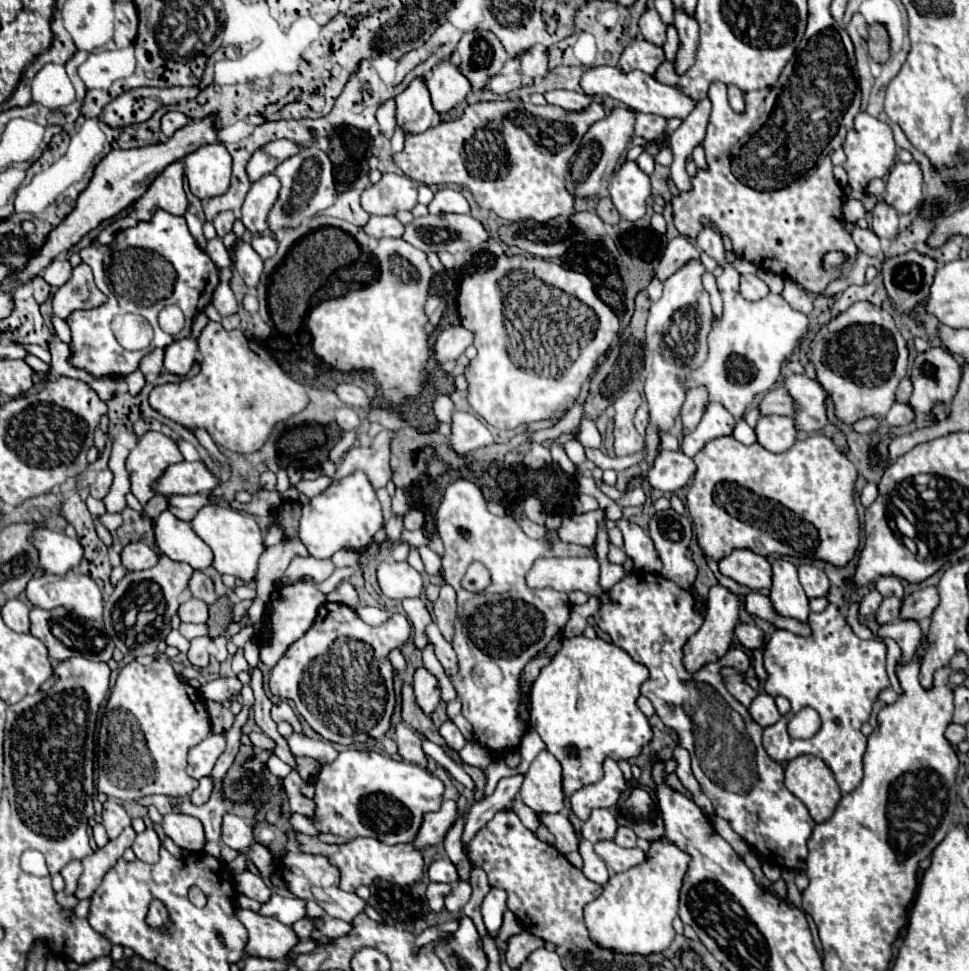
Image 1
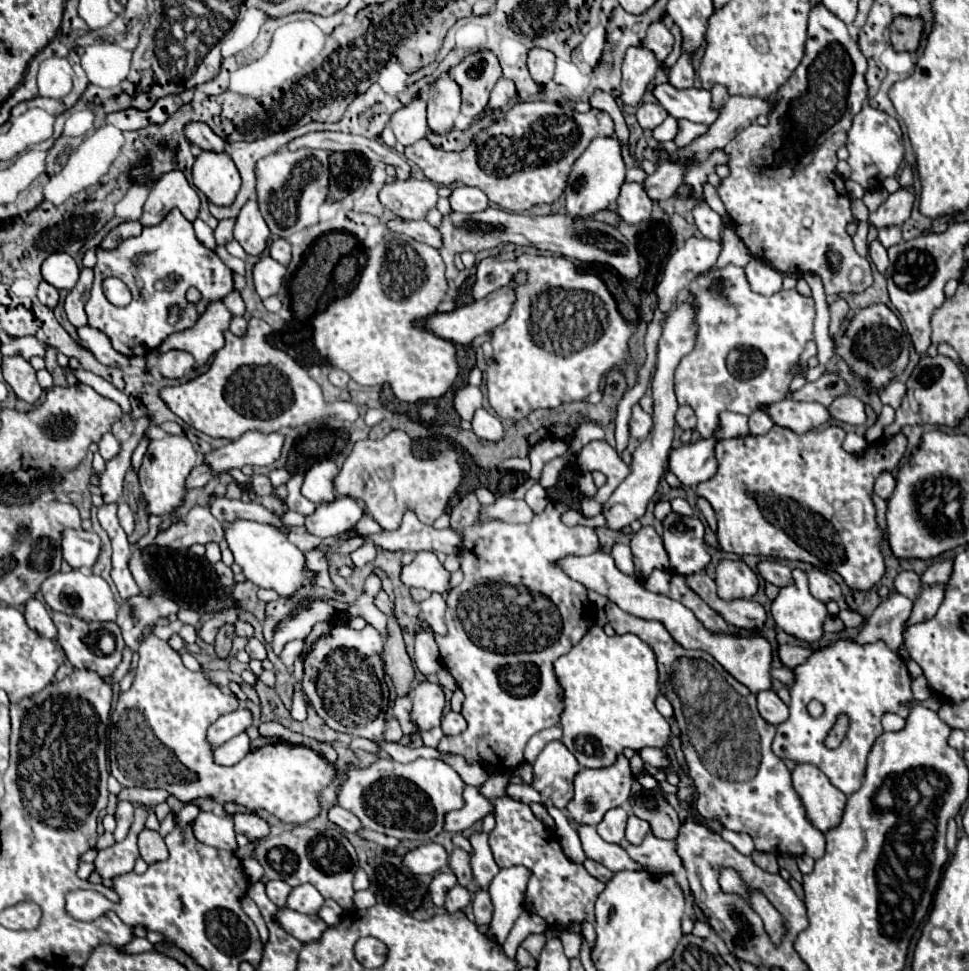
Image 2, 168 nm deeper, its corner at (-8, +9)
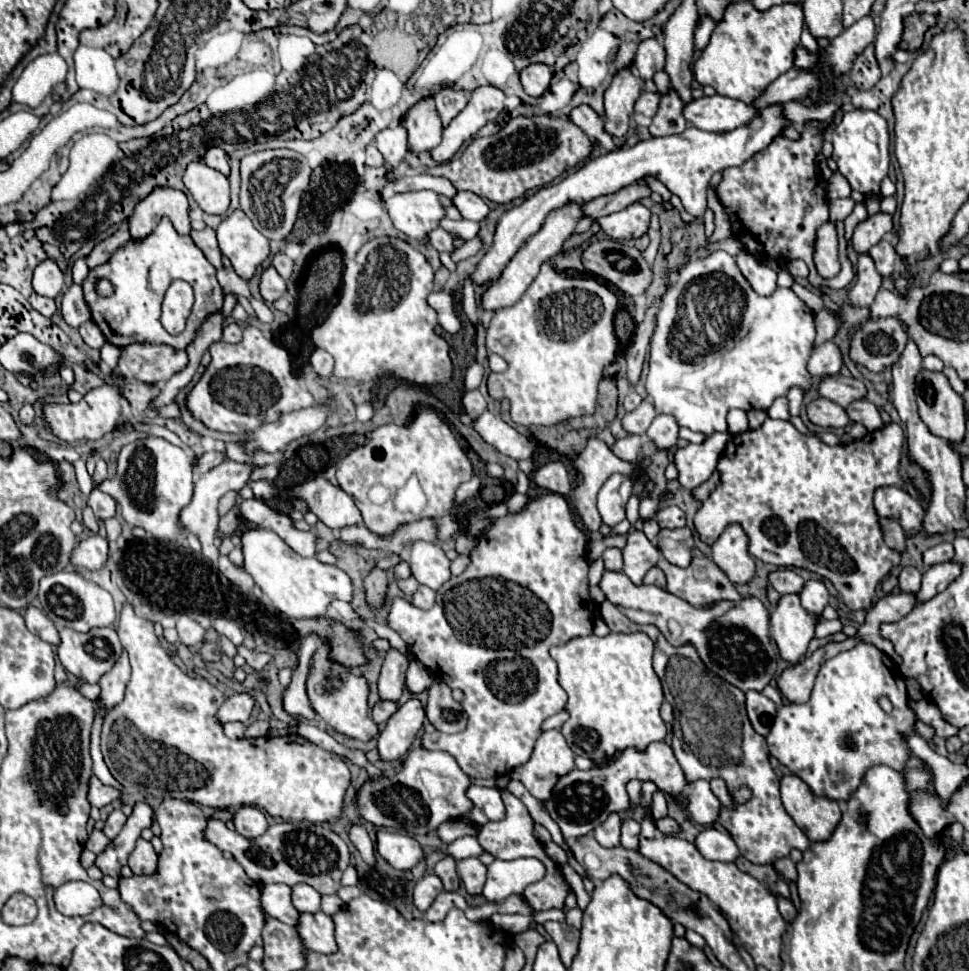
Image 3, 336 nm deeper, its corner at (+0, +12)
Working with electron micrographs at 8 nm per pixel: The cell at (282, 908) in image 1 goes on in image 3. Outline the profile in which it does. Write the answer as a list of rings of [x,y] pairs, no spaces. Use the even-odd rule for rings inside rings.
[[[297,884],[293,886],[293,906],[299,910],[299,912],[309,912],[309,914],[315,914],[321,910],[321,894],[311,888],[309,884]]]

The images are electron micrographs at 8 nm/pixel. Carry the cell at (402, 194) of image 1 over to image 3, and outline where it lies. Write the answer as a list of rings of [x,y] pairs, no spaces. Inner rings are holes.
[[[431,190],[393,194],[385,204],[395,228],[409,240],[425,244],[429,244],[429,232],[439,228],[439,220],[445,218],[445,208]]]

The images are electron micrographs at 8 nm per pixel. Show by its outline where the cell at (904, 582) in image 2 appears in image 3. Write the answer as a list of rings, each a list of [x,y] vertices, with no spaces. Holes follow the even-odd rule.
[[[907,566],[899,574],[899,588],[903,592],[917,592],[921,588],[921,572],[913,566]]]

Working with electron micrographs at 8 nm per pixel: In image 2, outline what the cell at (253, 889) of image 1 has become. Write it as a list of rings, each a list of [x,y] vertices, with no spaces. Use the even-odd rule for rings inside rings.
[[[267,881],[265,883],[265,891],[267,891],[267,897],[277,905],[277,907],[283,907],[285,905],[285,899],[291,891],[291,887],[285,883],[285,881]]]

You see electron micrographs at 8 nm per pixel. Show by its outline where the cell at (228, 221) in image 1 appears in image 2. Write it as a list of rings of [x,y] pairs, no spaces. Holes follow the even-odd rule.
[[[221,219],[217,229],[215,229],[215,239],[217,245],[225,245],[233,239],[233,227],[235,227],[235,219]]]

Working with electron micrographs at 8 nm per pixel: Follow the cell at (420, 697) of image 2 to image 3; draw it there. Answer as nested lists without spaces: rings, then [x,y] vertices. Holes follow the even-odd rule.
[[[411,698],[403,706],[399,706],[397,714],[389,718],[387,726],[377,738],[377,752],[383,762],[399,760],[407,754],[409,746],[413,744],[421,724],[425,720],[423,704],[417,698]]]

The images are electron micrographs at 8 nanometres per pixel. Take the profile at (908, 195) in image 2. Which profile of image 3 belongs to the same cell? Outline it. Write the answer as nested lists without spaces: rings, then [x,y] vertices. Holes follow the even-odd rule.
[[[875,214],[875,216],[869,216],[865,222],[861,222],[855,232],[853,232],[853,238],[851,238],[851,246],[857,254],[867,254],[871,246],[875,246],[883,234],[891,232],[893,224],[891,224],[891,216],[889,214]]]

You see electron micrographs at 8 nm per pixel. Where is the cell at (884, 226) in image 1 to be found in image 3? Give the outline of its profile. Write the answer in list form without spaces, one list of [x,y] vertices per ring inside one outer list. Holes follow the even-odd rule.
[[[881,240],[877,246],[873,246],[869,250],[869,256],[873,258],[877,272],[883,278],[889,278],[897,272],[897,266],[895,266],[897,264],[897,254],[895,254],[895,248],[887,240]]]

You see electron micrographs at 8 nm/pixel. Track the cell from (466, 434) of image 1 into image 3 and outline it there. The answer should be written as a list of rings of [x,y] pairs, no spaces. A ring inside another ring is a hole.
[[[485,410],[477,418],[475,430],[481,434],[481,438],[485,442],[489,442],[501,454],[511,456],[515,460],[527,460],[527,458],[531,458],[531,454],[535,450],[535,444],[533,444],[533,440],[529,436],[519,434],[513,426],[503,422],[501,416],[491,414],[489,410]]]

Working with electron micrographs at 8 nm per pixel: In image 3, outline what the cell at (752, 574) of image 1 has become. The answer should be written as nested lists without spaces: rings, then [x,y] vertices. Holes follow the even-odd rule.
[[[777,570],[773,574],[769,574],[771,586],[779,592],[779,594],[801,594],[805,580],[801,576],[797,576],[793,570]]]

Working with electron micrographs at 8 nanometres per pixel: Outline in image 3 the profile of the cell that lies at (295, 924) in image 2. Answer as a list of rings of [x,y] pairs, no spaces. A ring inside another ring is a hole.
[[[325,912],[301,914],[299,918],[299,934],[305,946],[313,952],[319,952],[319,954],[337,952],[337,942],[335,942],[333,932],[335,932],[333,918]]]

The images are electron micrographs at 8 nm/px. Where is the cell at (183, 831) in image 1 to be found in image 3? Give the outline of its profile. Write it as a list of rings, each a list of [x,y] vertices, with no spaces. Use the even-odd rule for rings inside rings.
[[[209,820],[205,836],[219,850],[229,852],[247,872],[247,876],[257,884],[283,882],[287,886],[295,886],[305,882],[313,886],[319,894],[335,894],[341,888],[341,874],[349,866],[349,850],[347,844],[331,830],[313,822],[281,822],[269,826],[261,838],[249,840],[239,836],[235,830],[229,830],[221,820]]]

